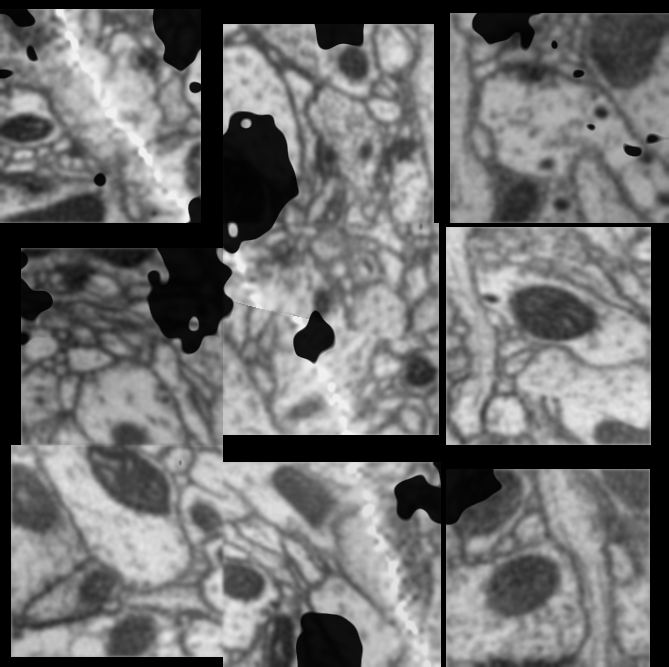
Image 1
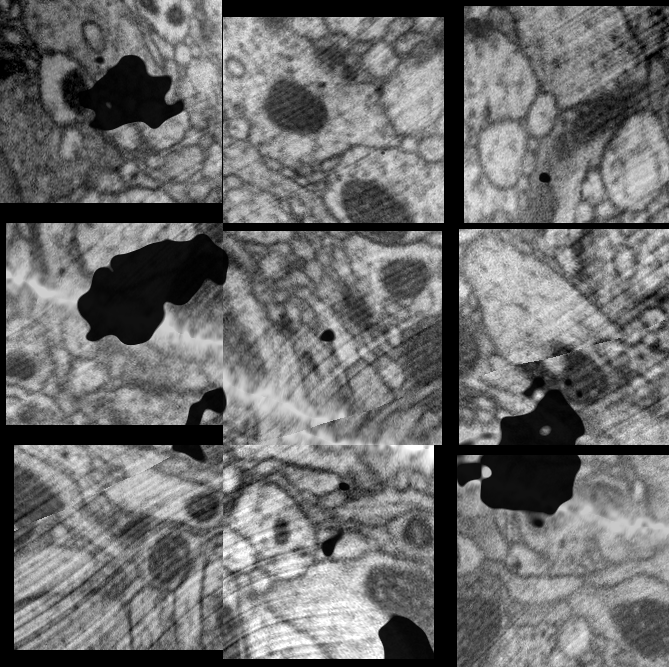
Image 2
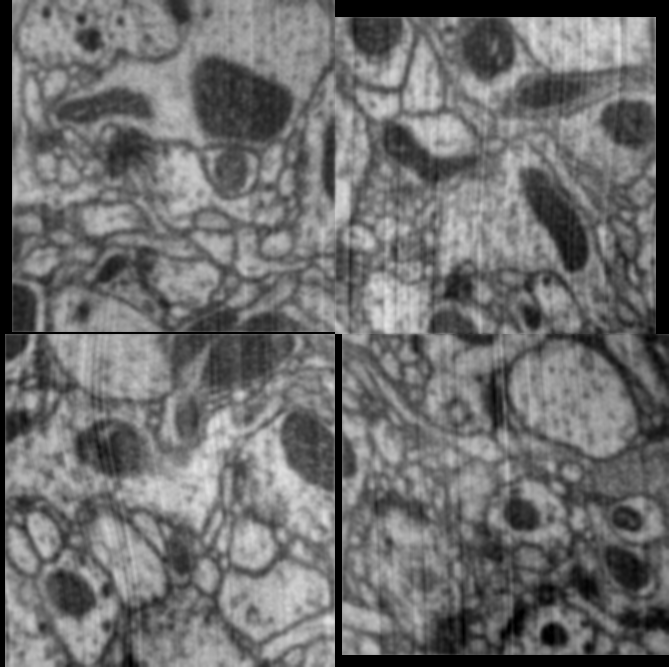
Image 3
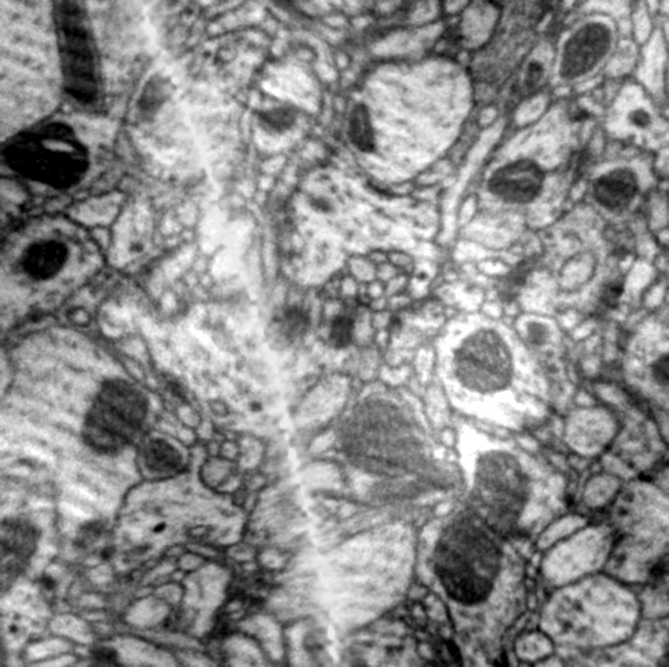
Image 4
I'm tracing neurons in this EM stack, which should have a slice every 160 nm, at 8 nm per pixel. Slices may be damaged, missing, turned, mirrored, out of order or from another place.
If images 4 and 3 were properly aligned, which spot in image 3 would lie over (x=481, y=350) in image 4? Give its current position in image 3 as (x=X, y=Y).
(x=327, y=457)

